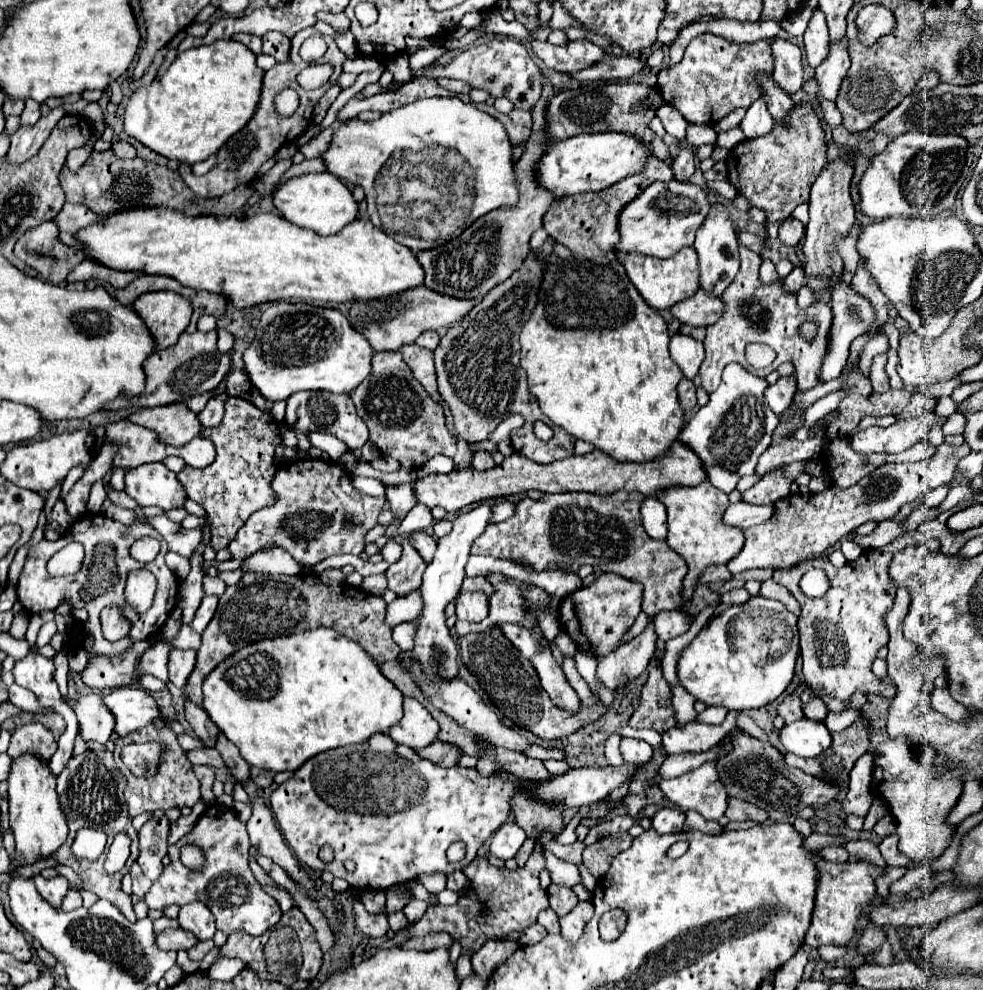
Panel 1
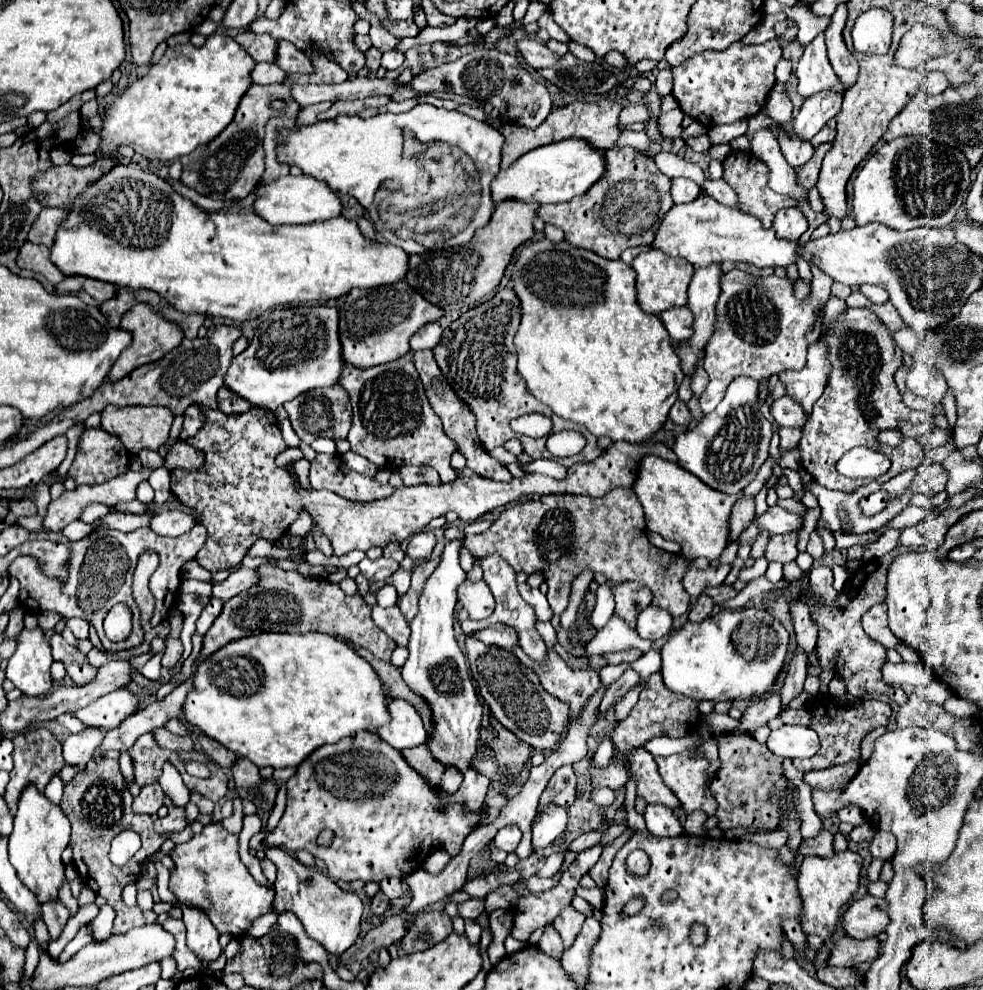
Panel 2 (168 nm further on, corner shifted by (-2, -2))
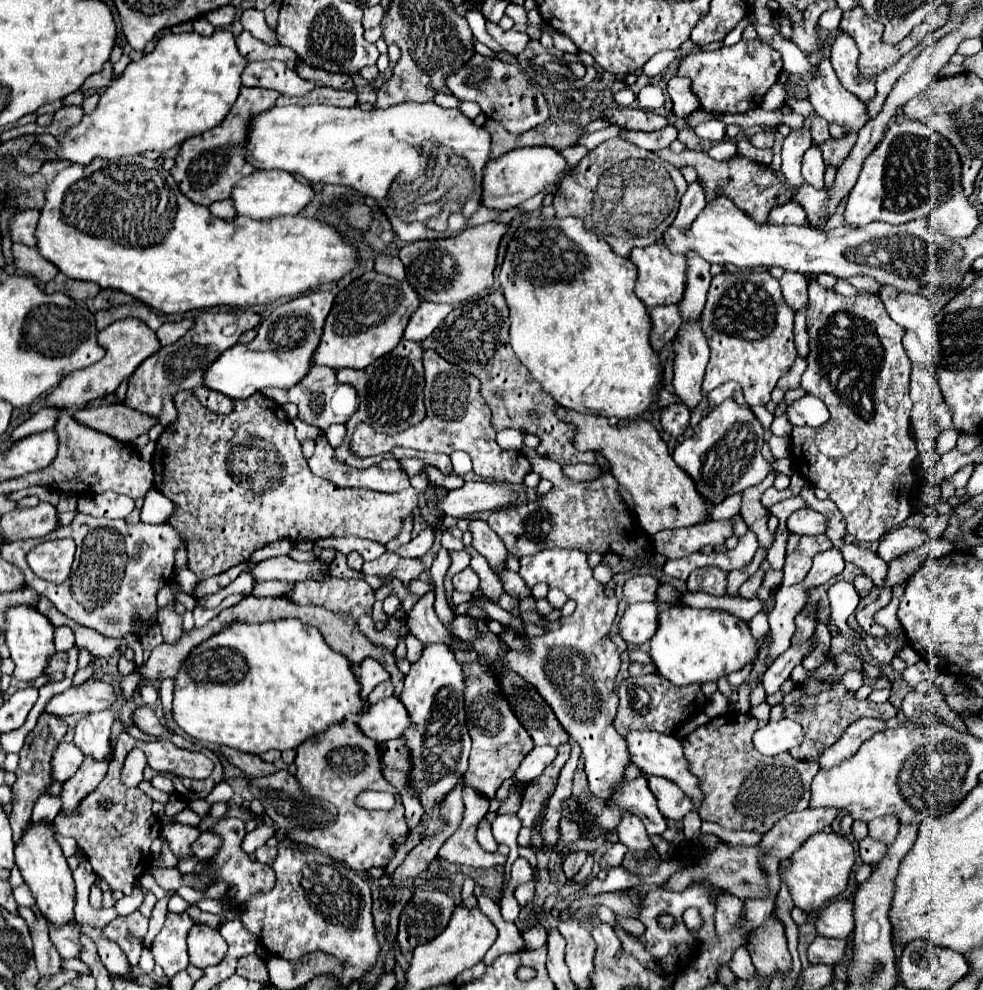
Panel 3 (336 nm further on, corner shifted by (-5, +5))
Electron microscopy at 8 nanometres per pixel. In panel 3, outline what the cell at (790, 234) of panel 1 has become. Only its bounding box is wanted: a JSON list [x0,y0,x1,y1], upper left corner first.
[769,201,807,225]

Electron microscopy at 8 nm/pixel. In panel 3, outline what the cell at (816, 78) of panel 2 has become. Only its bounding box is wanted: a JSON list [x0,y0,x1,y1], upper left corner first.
[805,59,869,131]

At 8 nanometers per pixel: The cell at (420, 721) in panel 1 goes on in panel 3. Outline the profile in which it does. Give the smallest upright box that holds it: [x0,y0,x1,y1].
[359,697,411,743]

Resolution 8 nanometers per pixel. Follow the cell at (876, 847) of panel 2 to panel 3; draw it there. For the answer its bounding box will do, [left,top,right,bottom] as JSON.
[869,817,899,845]

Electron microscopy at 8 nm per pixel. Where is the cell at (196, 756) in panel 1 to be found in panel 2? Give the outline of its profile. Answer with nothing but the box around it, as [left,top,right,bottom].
[152,728,194,750]

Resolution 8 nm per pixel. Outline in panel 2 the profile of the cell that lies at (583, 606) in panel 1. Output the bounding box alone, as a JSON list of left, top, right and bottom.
[614,582,652,628]

